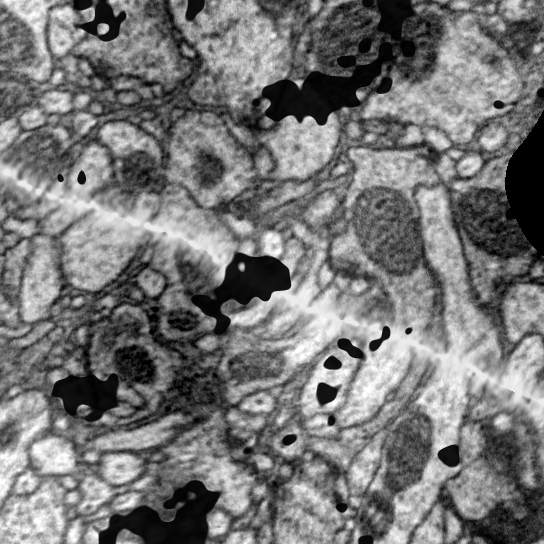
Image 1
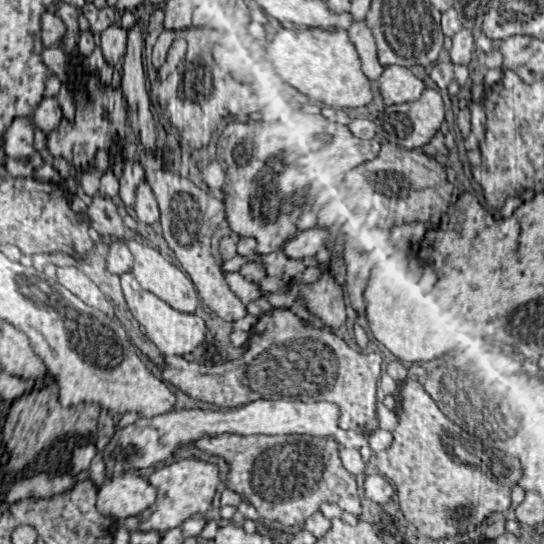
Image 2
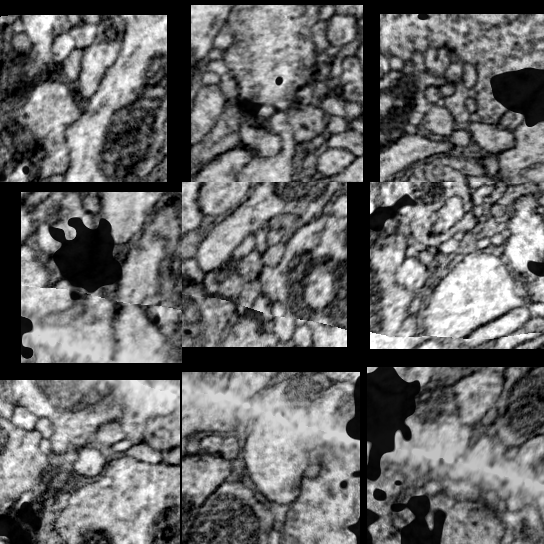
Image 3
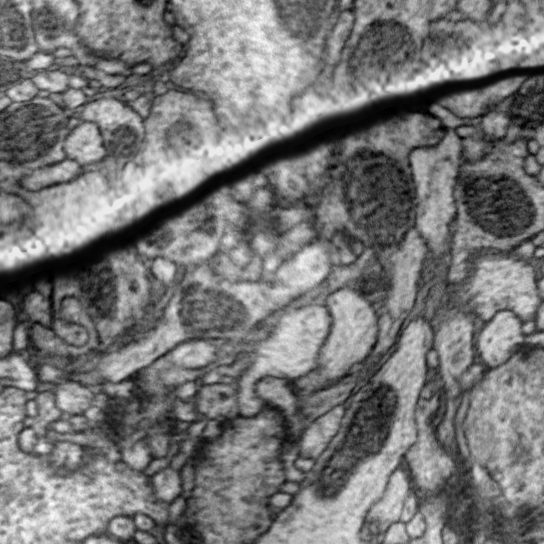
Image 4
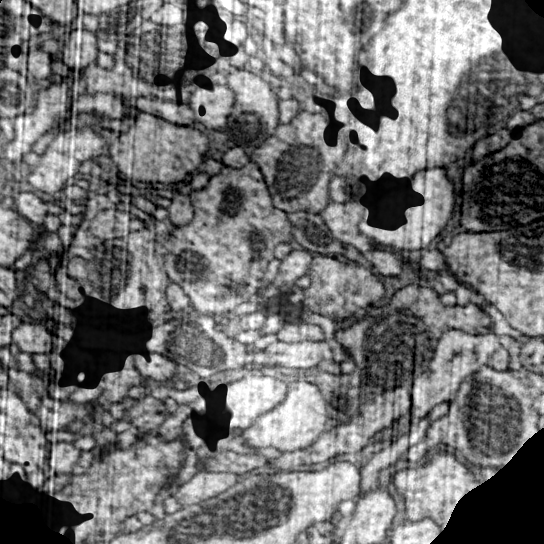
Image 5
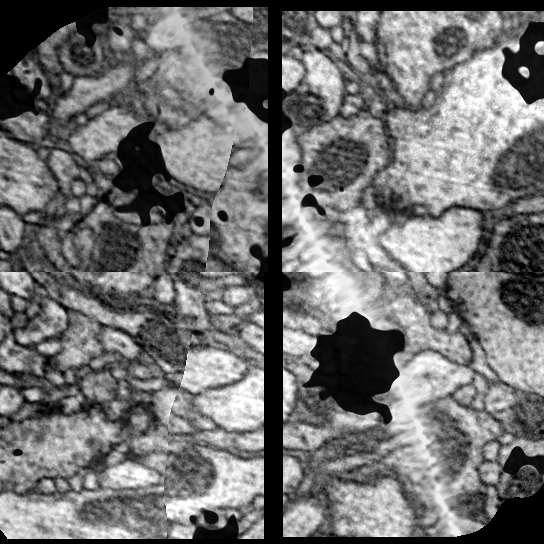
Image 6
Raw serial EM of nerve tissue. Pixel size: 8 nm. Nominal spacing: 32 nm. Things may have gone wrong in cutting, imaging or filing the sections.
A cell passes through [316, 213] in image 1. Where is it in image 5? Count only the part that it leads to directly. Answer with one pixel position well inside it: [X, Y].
[338, 288]

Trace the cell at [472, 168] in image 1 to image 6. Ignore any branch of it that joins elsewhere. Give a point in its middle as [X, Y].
[464, 395]

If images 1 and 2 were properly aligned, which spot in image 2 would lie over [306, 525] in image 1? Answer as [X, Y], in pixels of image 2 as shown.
[21, 215]

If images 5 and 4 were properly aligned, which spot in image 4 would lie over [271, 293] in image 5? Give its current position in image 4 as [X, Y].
[237, 213]

